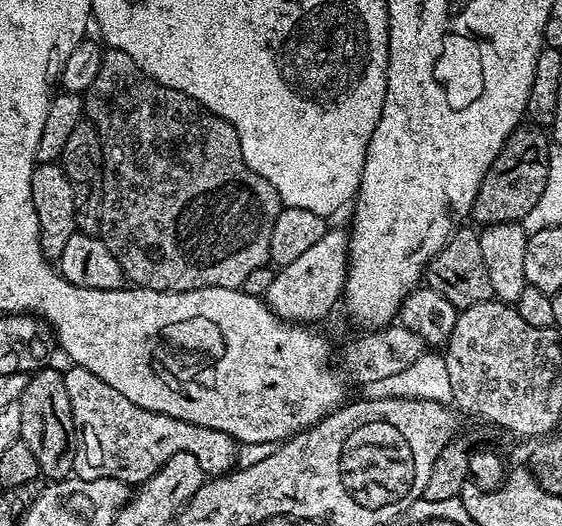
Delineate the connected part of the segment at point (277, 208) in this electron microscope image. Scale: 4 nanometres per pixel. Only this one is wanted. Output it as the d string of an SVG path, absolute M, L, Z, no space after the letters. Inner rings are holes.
M106 49L101 55L99 76L91 84L91 88L83 95L85 104L84 117L93 125L95 132L99 132L101 151L104 162L108 162L108 177L105 181L105 237L101 240L107 244L111 256L119 260L119 268L126 279L129 278L134 287L142 290L168 290L169 293L187 292L199 288L227 288L240 290L243 280L255 268L269 262L269 249L271 248L271 228L275 228L275 220L283 208L280 196L275 192L273 185L259 172L255 172L243 160L243 148L239 144L237 130L227 120L215 116L205 107L200 106L193 98L187 97L183 92L160 86L153 78L148 78L127 56L127 52Z

